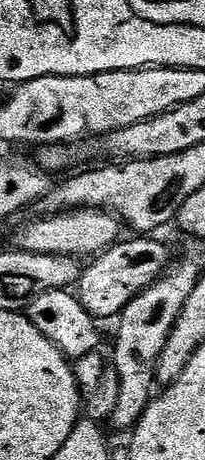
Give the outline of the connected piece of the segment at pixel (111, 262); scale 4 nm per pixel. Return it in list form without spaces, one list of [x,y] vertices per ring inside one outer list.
[[[129,236],[124,240],[118,240],[113,243],[104,253],[96,255],[88,264],[82,269],[82,273],[78,278],[75,287],[75,293],[80,302],[84,306],[84,310],[98,320],[104,318],[118,317],[123,312],[123,308],[127,308],[127,304],[131,304],[131,300],[135,300],[135,296],[140,290],[146,290],[153,282],[156,282],[165,272],[165,267],[171,261],[169,250],[161,242],[156,242],[156,237],[153,236]]]

